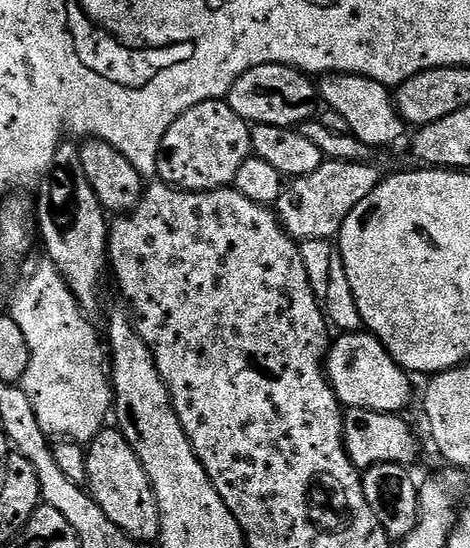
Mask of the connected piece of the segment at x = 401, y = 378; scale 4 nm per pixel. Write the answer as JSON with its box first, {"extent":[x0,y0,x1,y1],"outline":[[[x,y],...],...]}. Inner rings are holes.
{"extent":[325,330,414,415],"outline":[[[365,330],[339,334],[330,344],[325,369],[330,387],[336,393],[338,402],[346,409],[355,407],[396,415],[405,412],[414,395],[411,376],[406,368],[390,356],[386,346],[376,336]]]}

